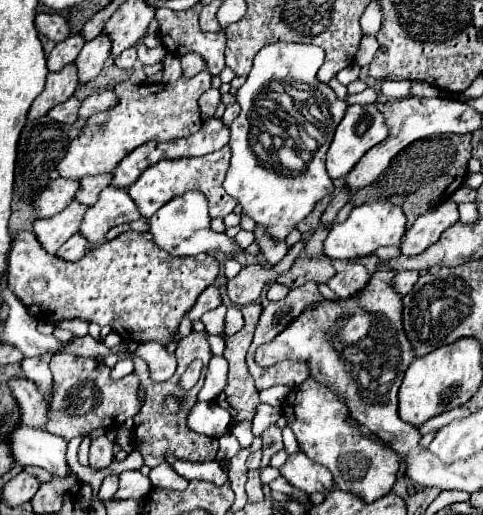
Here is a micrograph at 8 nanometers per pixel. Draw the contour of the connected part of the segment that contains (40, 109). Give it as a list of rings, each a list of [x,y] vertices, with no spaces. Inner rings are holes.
[[[75,63],[65,65],[57,73],[49,73],[43,93],[33,101],[33,105],[29,109],[29,119],[35,121],[35,119],[47,115],[47,111],[51,107],[67,101],[75,93],[77,87],[79,87],[79,77],[77,77]]]

